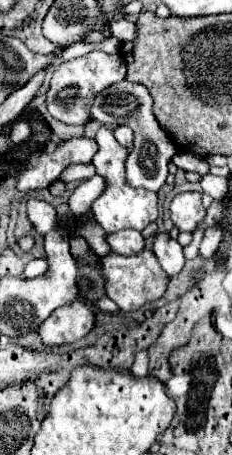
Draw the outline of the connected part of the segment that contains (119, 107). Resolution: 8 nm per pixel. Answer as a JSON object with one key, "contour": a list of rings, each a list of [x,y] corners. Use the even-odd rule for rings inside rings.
{"contour":[[[127,79],[109,85],[103,89],[93,105],[91,105],[91,119],[117,127],[117,125],[129,125],[135,131],[135,149],[141,149],[141,153],[129,153],[127,165],[125,165],[125,175],[127,175],[127,185],[131,187],[143,187],[149,191],[159,191],[167,179],[167,163],[171,157],[177,153],[175,143],[165,135],[165,131],[159,127],[153,111],[151,111],[151,95],[147,87],[139,83],[131,83]]]}

